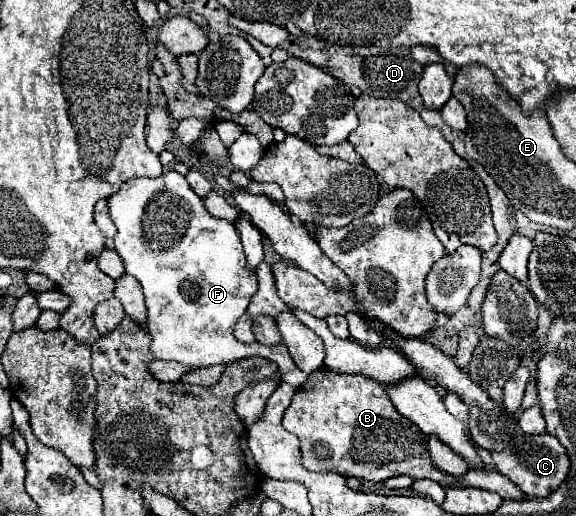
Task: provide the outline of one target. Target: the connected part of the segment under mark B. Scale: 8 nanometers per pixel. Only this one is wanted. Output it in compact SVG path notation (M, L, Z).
M319 368L313 374L309 374L305 386L295 392L291 406L285 410L283 428L299 438L303 468L313 470L313 472L337 472L345 478L355 476L357 480L371 480L371 482L383 482L387 478L403 474L403 476L413 476L413 478L429 478L429 480L439 482L441 486L473 486L481 490L491 490L491 492L497 492L503 500L527 498L519 490L519 486L511 484L509 478L499 474L497 470L469 470L463 478L455 478L455 476L447 476L439 472L431 464L427 438L421 434L421 430L409 418L399 416L399 412L389 400L387 390L379 382L361 374L335 374L327 368Z

